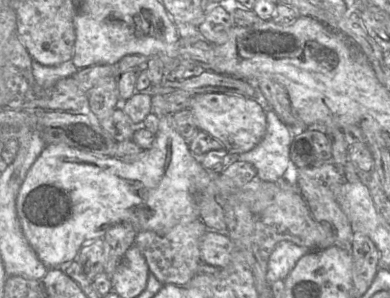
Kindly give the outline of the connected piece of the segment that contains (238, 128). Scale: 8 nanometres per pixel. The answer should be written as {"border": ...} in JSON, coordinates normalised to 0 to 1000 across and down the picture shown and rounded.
{"border":[[[521,312],[492,329],[482,366],[492,372],[508,433],[559,466],[597,517],[646,503],[682,446],[685,366],[679,346],[659,332],[582,312]]]}

